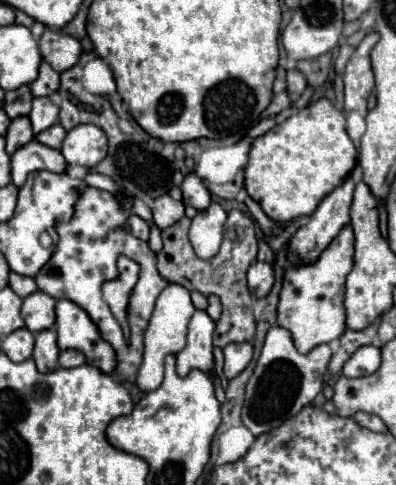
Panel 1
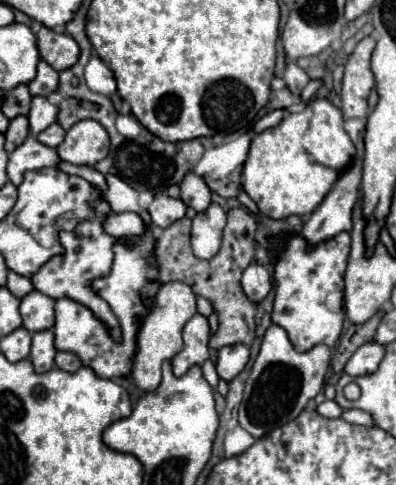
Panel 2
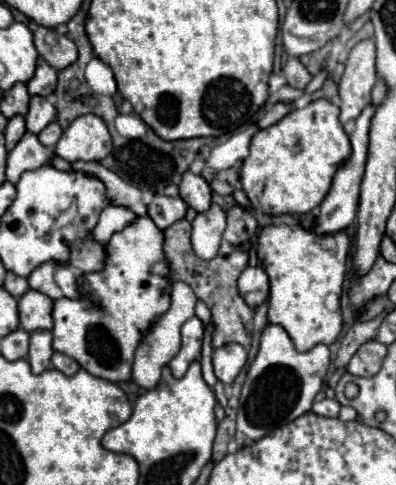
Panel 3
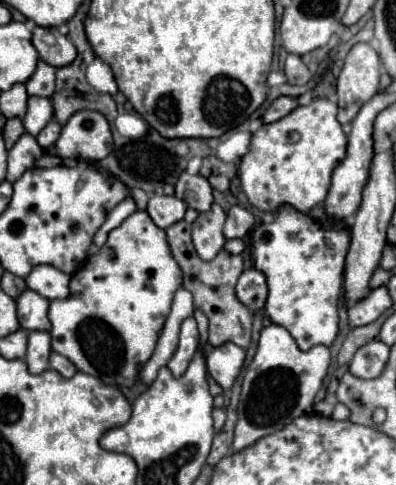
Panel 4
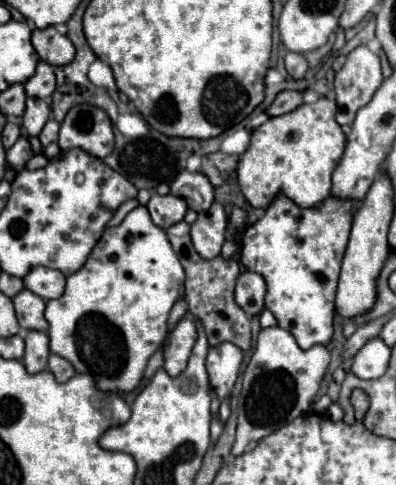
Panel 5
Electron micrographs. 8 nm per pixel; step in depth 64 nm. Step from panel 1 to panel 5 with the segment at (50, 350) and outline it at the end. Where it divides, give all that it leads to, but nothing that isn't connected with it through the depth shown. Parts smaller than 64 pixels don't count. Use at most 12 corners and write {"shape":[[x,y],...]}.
{"shape":[[26,332],[22,358],[30,374],[48,366],[48,334]]}

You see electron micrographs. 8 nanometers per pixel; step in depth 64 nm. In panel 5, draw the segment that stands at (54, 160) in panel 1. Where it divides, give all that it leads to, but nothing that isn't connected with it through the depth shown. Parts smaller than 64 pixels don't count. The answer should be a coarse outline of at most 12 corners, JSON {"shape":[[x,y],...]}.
{"shape":[[24,134],[8,150],[8,164],[20,172],[32,156],[30,138]]}

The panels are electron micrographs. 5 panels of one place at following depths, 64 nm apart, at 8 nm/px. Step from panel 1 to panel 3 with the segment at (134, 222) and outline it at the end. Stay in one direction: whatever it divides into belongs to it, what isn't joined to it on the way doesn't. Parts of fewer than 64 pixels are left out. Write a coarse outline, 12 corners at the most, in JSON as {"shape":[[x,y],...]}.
{"shape":[[110,204],[94,228],[100,244],[136,222],[132,210]]}

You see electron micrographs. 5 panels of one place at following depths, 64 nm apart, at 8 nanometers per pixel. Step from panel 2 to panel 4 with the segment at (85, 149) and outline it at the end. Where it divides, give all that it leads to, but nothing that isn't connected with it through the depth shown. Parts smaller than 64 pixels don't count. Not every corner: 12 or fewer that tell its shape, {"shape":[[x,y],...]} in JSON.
{"shape":[[80,110],[62,128],[60,158],[100,162],[112,152],[100,112]]}

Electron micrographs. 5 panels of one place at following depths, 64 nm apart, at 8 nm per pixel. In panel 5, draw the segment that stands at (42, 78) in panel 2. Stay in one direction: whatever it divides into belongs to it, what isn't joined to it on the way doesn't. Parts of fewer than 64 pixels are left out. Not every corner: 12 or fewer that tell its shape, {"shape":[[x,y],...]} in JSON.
{"shape":[[38,62],[34,76],[24,84],[28,96],[52,96],[54,68]]}

